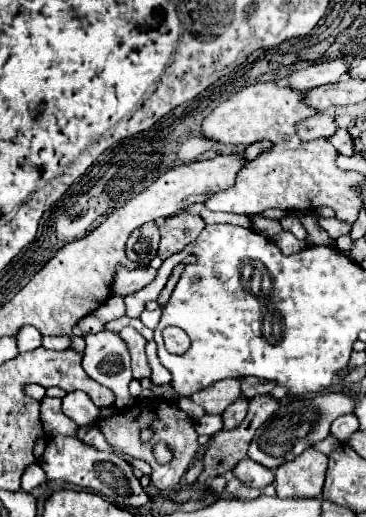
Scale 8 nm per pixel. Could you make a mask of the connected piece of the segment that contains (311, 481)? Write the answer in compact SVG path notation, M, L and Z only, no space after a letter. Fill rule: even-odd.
M307 448L293 462L285 462L275 470L275 488L279 498L321 496L327 472L327 456Z

